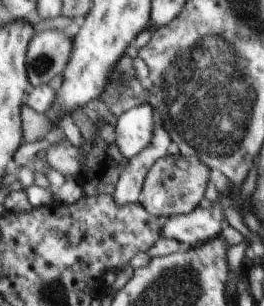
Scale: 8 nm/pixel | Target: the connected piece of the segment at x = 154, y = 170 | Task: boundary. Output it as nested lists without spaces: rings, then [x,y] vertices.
[[[166,155],[149,168],[142,186],[140,204],[157,218],[188,214],[205,202],[204,191],[210,180],[211,169],[195,156]]]

